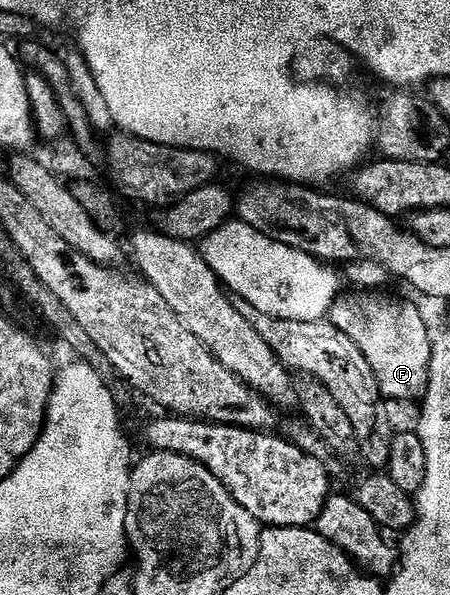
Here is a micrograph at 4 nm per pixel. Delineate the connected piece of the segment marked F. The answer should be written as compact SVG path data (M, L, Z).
M349 289L349 292L338 294L331 305L327 319L339 329L339 333L347 333L355 345L359 345L359 353L367 357L367 365L371 365L371 373L375 373L375 381L379 381L382 396L388 399L420 400L429 388L429 370L431 369L431 353L433 339L429 335L429 323L413 304L412 298L396 299L393 295L381 295L377 289Z

